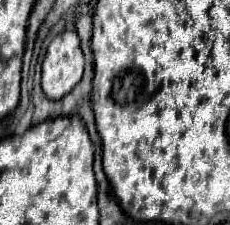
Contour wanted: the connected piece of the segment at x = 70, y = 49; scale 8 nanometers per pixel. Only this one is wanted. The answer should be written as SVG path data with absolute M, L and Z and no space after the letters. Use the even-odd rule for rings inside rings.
M76 31L58 33L42 61L42 89L48 99L62 99L82 79L84 53Z

